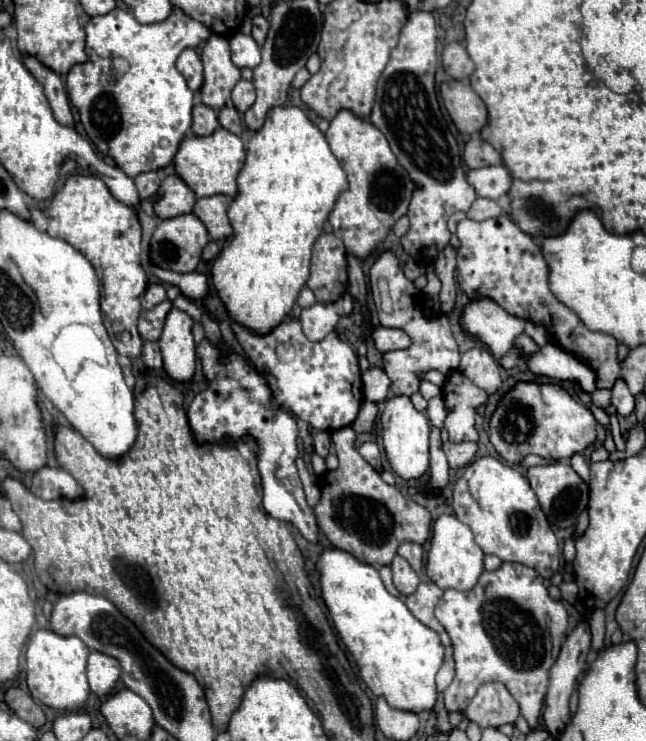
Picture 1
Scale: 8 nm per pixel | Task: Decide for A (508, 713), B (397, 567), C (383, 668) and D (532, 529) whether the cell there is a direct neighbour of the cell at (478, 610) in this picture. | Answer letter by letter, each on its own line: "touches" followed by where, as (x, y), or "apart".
A: touches (503, 685)
B: touches (416, 587)
C: touches (425, 625)
D: touches (527, 567)

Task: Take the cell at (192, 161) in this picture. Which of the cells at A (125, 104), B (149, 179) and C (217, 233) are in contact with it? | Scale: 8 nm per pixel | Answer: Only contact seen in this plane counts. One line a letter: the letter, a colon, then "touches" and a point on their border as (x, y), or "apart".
A: touches (178, 147)
B: apart
C: touches (215, 195)

